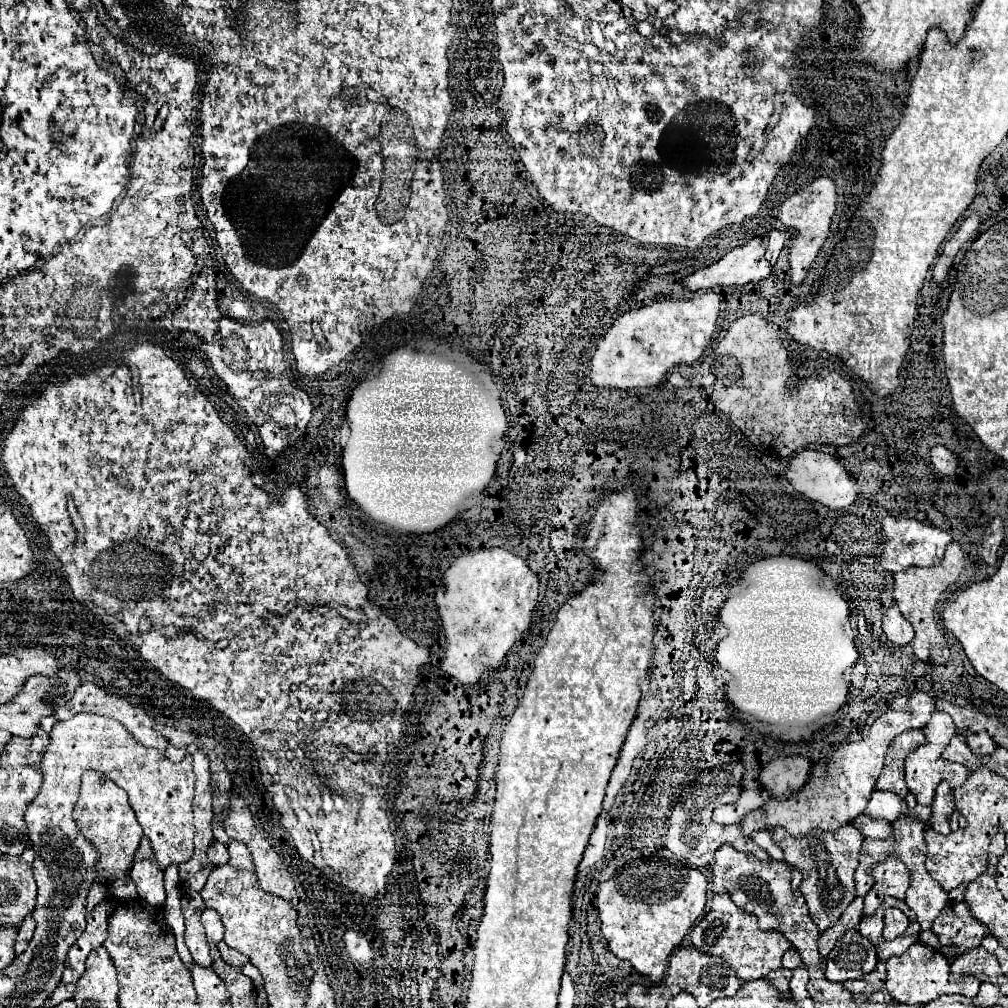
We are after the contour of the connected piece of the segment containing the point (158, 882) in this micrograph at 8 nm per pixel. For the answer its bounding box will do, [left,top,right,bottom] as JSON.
[129,838,165,906]

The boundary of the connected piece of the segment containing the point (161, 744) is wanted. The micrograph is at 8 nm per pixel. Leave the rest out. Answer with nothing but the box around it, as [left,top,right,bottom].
[55,682,169,752]

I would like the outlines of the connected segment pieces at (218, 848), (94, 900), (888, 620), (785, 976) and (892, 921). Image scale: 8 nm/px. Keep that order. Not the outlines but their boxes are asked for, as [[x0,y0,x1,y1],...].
[[207,842,229,866],[85,884,107,916],[883,606,915,646],[767,968,791,996],[883,908,909,940]]

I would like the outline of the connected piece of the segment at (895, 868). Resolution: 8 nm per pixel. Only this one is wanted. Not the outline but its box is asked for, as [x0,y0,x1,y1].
[863,856,909,918]

